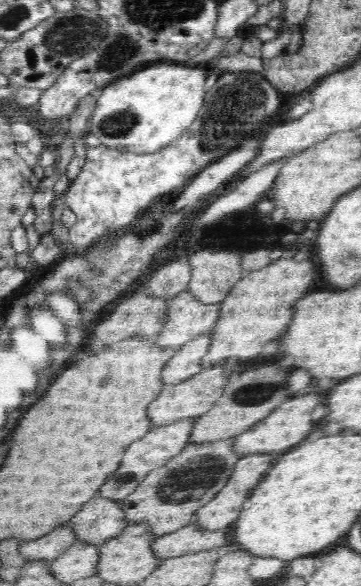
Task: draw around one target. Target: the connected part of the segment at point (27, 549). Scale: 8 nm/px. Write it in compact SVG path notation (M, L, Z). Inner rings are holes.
M63 524L56 530L52 530L36 540L20 544L19 554L25 556L28 561L50 560L60 556L68 547L72 547L77 538L70 524Z

